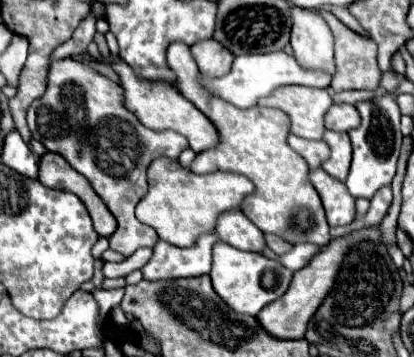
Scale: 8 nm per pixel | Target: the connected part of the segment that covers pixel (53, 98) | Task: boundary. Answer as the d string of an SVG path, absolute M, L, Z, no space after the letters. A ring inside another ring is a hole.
M75 60L51 62L47 92L29 106L27 122L33 138L47 150L61 154L81 172L117 218L119 228L109 238L113 250L131 256L139 248L153 248L157 244L157 232L135 218L135 206L147 194L145 172L149 164L161 156L179 160L179 154L189 148L181 134L145 128L137 116L125 108L123 88L119 84Z

